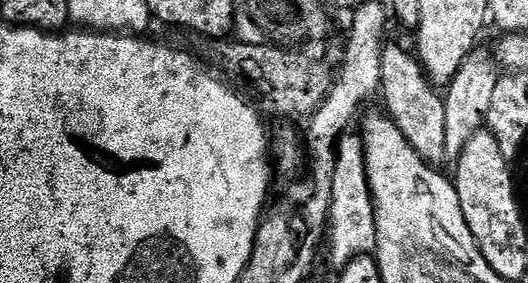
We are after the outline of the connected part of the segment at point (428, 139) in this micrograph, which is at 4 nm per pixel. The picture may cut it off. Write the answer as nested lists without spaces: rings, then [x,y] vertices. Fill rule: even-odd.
[[[389,42],[382,53],[382,77],[380,91],[388,105],[386,113],[400,129],[406,141],[430,165],[447,164],[446,153],[446,105],[445,96],[434,86],[431,79],[424,74],[419,58],[404,47]]]

